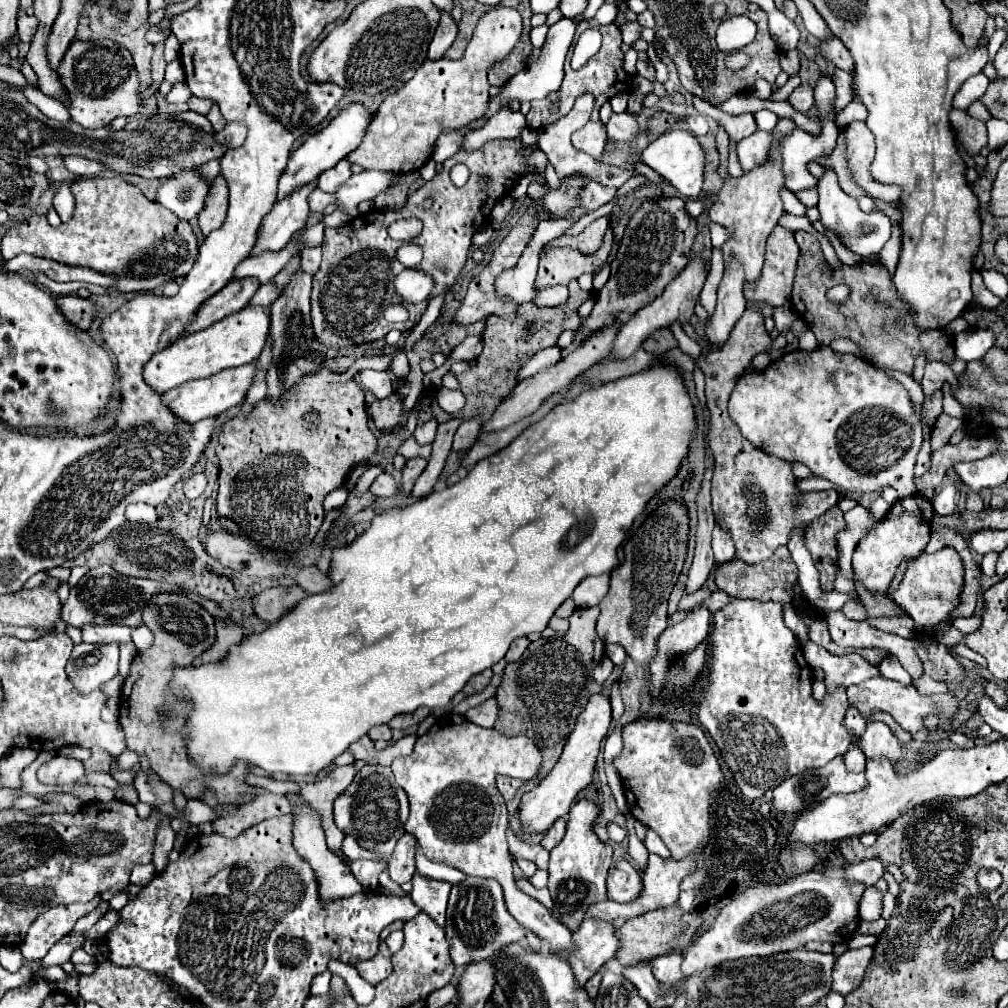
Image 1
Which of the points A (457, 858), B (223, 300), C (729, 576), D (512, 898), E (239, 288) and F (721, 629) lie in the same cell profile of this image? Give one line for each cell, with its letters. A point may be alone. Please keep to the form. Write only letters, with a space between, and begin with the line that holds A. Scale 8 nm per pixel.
A D
B E
C
F

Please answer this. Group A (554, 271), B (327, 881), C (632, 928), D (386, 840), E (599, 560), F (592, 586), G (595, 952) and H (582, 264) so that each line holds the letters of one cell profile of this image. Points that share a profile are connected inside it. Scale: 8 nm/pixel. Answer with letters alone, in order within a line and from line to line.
A H
B
C
D
E
F
G

